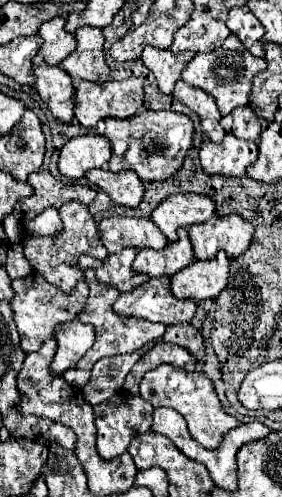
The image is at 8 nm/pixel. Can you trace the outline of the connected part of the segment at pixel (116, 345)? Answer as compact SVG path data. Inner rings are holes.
M92 270L84 272L84 278L90 284L90 296L86 306L82 308L82 312L78 314L78 320L84 324L92 324L94 332L96 332L96 340L94 346L84 354L84 358L76 364L76 368L80 370L90 370L94 366L96 360L104 358L104 356L114 356L114 354L126 354L126 352L136 352L138 348L142 348L148 342L154 342L156 338L160 338L166 330L164 324L154 324L142 318L124 318L120 314L116 314L112 310L112 304L116 302L116 298L120 296L120 292L116 292L116 288L108 288L106 284L100 284L94 276Z

